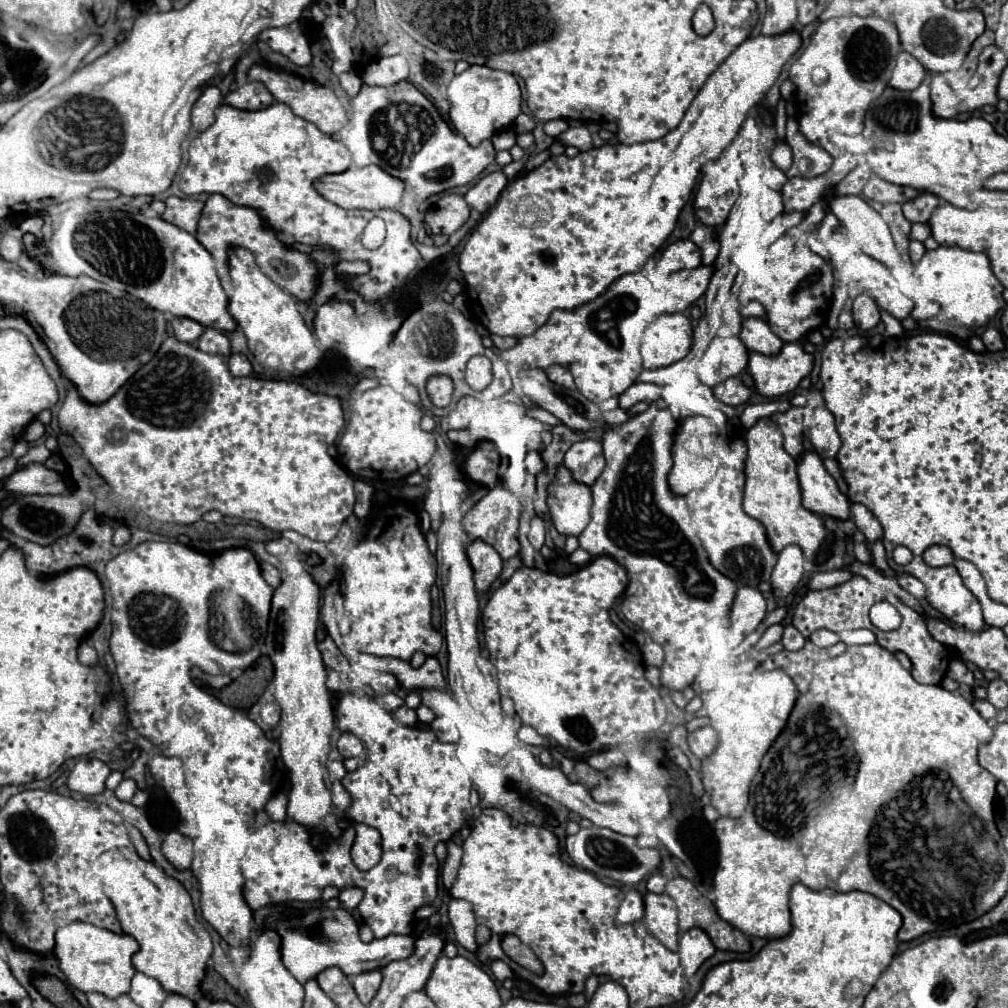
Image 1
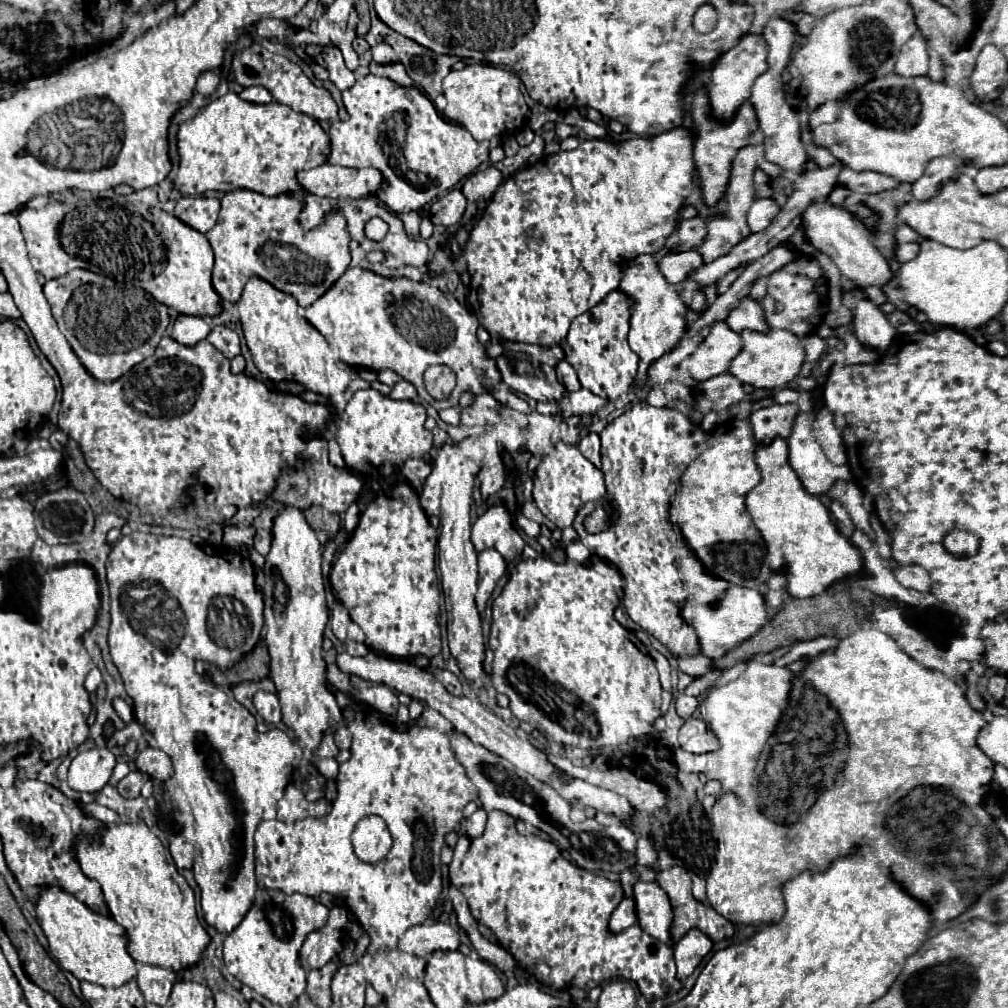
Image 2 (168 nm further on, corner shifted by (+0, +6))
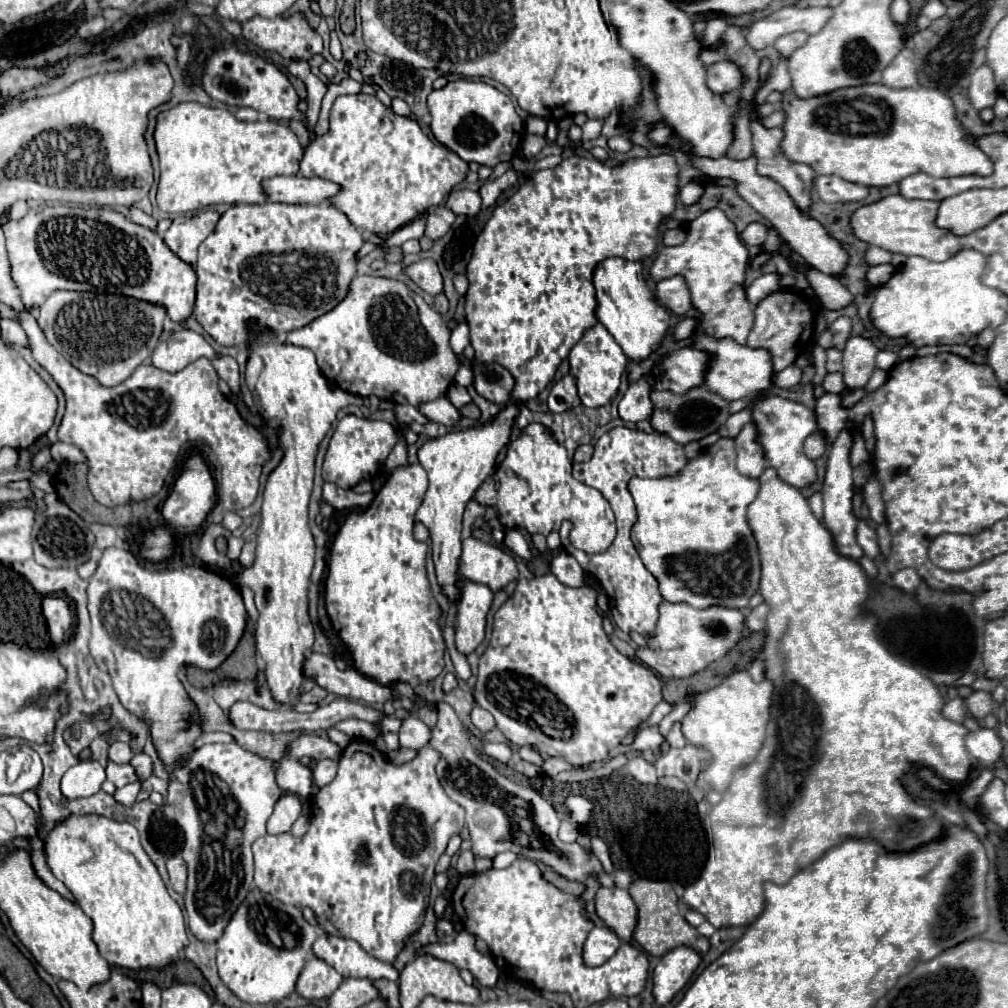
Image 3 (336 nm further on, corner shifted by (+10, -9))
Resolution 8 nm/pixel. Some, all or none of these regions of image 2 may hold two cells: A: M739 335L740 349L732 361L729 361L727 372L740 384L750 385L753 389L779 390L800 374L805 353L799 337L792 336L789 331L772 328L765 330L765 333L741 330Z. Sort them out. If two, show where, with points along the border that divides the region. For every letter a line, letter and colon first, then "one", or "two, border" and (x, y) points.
A: one

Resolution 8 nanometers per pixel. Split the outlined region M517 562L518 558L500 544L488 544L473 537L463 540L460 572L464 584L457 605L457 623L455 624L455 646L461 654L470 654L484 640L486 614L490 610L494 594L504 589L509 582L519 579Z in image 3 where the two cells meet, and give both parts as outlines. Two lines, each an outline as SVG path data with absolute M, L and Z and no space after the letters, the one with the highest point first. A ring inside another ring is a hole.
M473 537L463 540L462 554L460 555L461 576L471 582L488 584L492 592L499 592L509 582L519 579L517 562L518 558L515 558L513 553L500 544L488 544L481 539Z
M463 579L461 597L457 605L455 646L463 655L470 654L482 643L486 631L487 615L495 592L488 584Z

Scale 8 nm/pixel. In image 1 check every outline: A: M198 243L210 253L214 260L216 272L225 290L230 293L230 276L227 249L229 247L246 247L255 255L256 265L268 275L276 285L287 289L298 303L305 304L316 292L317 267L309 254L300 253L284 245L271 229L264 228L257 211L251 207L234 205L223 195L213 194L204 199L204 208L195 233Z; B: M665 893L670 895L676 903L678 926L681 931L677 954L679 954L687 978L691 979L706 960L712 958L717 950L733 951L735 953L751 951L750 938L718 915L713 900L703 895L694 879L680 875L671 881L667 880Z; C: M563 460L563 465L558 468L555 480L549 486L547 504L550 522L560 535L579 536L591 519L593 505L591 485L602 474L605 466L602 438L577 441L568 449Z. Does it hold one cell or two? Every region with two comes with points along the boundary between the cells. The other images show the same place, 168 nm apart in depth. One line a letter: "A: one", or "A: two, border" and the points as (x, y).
A: one
B: two, border (681, 932), (688, 928), (701, 928), (707, 934), (716, 950)
C: two, border (563, 465), (575, 480), (582, 482), (590, 488)

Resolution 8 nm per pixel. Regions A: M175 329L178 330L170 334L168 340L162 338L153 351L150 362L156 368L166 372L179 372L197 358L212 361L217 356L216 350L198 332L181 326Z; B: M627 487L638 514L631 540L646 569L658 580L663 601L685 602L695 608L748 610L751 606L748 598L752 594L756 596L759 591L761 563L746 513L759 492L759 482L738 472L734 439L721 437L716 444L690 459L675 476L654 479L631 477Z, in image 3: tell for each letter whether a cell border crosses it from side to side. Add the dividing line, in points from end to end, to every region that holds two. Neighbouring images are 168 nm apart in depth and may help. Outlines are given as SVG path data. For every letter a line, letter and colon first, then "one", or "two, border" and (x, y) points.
A: one
B: one

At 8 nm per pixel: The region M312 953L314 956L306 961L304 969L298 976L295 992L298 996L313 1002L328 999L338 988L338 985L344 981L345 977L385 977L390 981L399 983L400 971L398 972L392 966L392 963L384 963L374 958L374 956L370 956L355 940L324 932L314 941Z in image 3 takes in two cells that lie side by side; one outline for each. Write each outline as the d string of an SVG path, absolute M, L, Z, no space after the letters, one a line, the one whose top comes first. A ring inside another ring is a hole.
M324 932L314 941L312 953L335 968L342 977L385 977L399 983L400 971L392 963L384 963L370 956L355 940Z
M313 956L306 961L304 969L300 972L295 992L313 1002L321 1001L328 999L344 979L335 968Z

